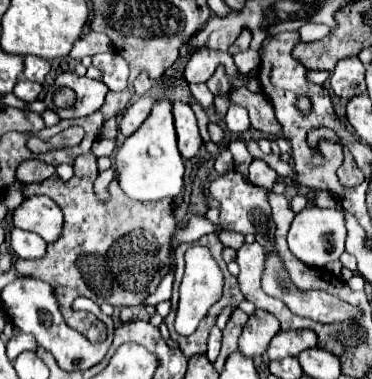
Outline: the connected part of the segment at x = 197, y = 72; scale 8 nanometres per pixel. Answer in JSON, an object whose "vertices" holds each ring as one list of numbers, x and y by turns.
{"vertices":[[199,48,197,52,191,54,187,66,181,72,181,78,177,84,199,84,199,82,207,82,217,66,225,66,231,72,233,66,233,58,229,52,219,52,213,48]]}

